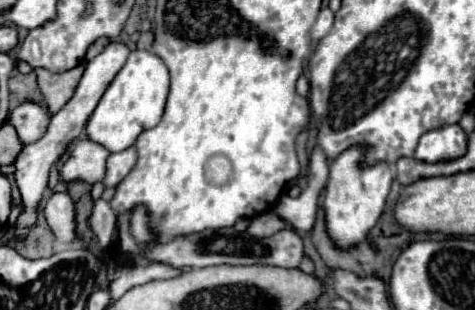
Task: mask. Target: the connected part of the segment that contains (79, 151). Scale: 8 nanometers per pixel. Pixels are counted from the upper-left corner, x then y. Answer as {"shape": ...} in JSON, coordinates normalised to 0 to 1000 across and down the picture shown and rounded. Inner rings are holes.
{"shape":[[[192,448],[166,455],[154,468],[141,519],[128,545],[133,584],[183,584],[204,590],[221,571],[221,526],[229,513],[234,487],[225,487],[217,468],[196,461]]]}

